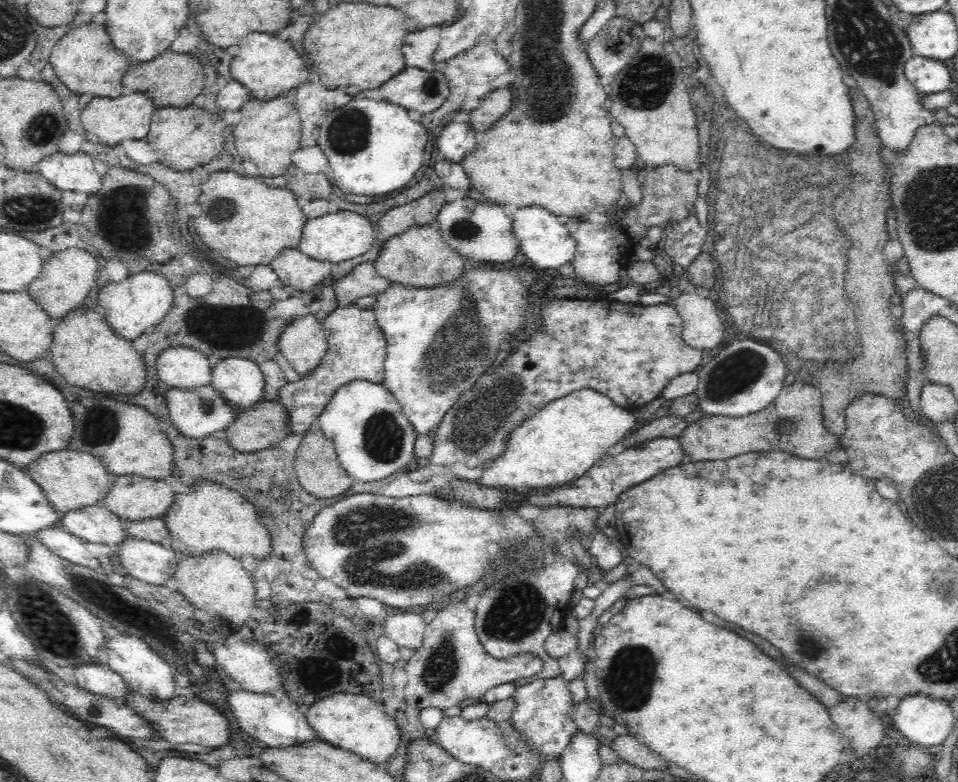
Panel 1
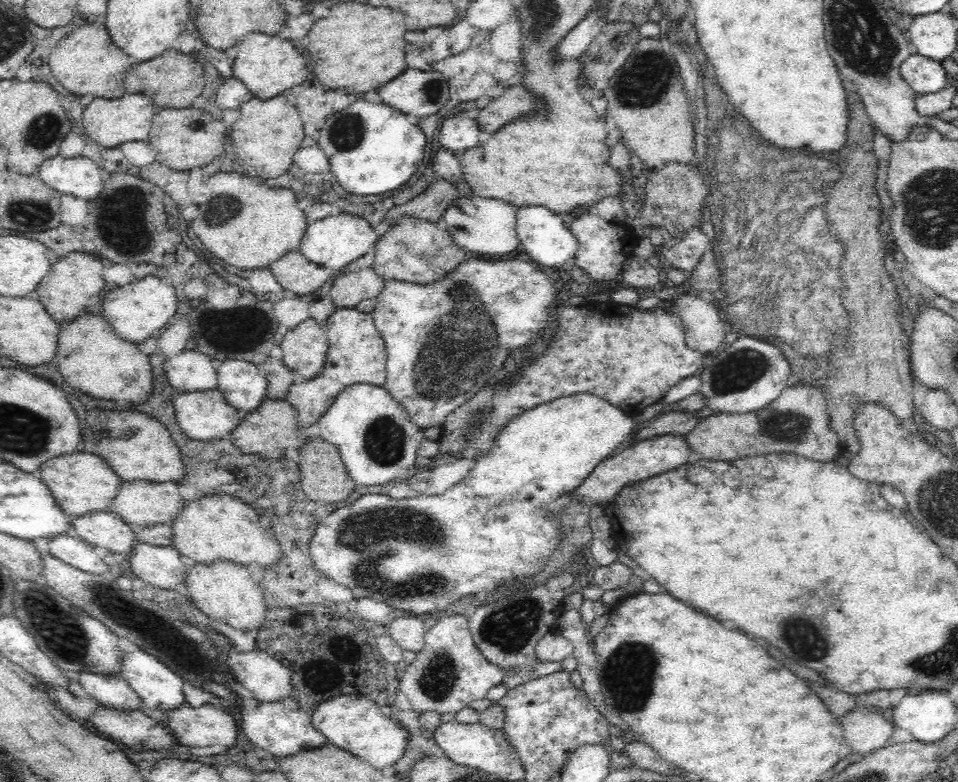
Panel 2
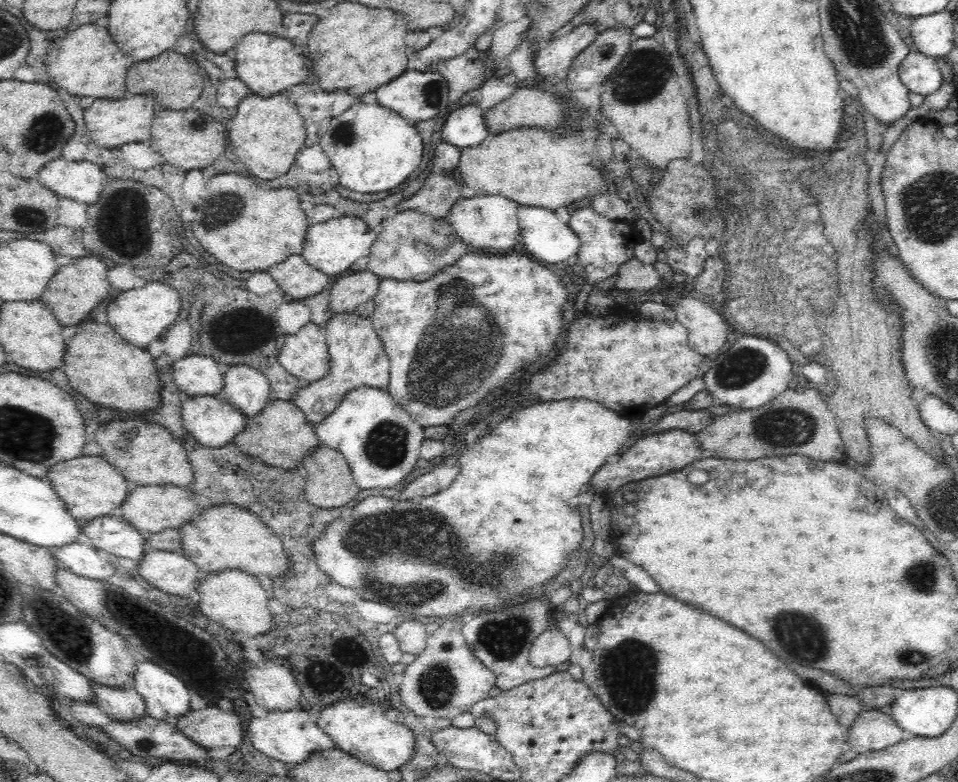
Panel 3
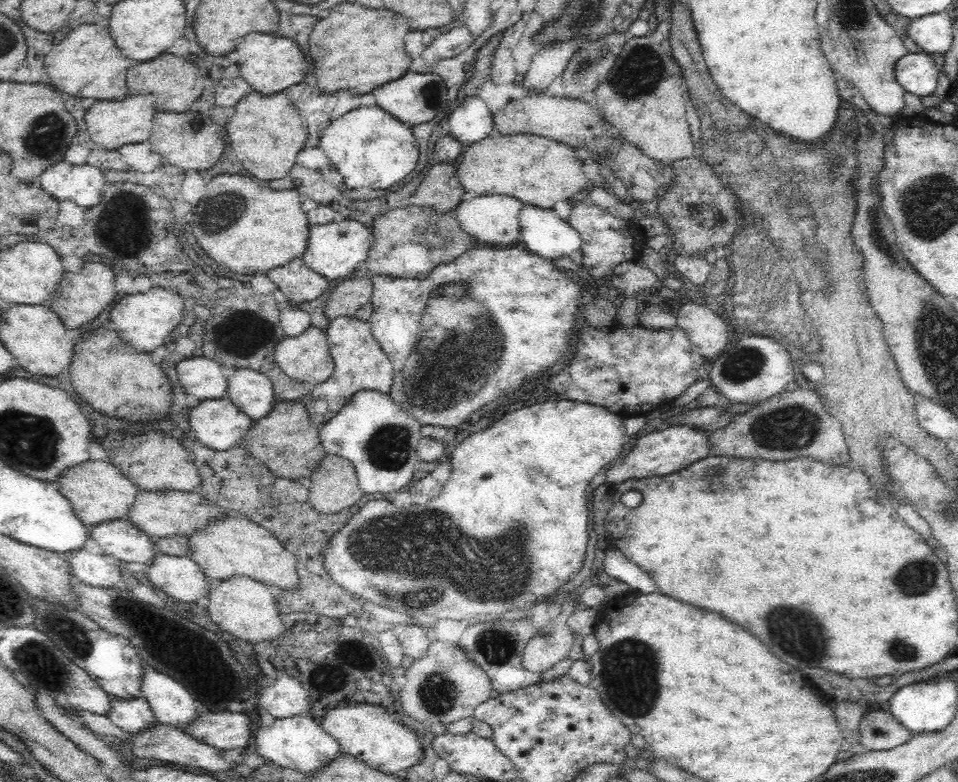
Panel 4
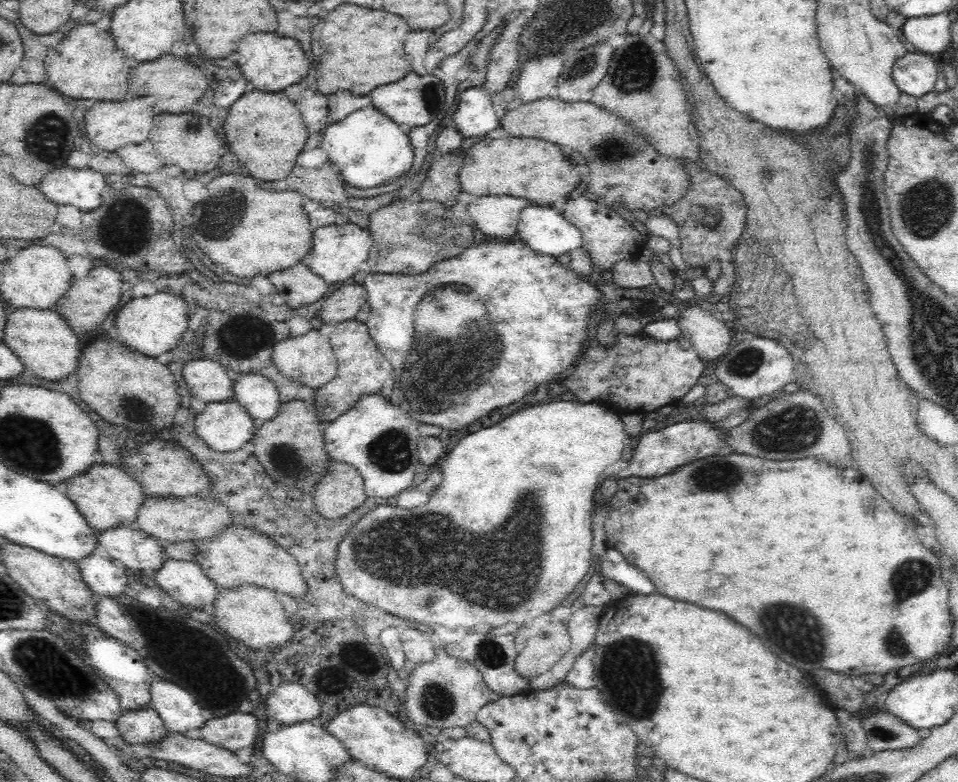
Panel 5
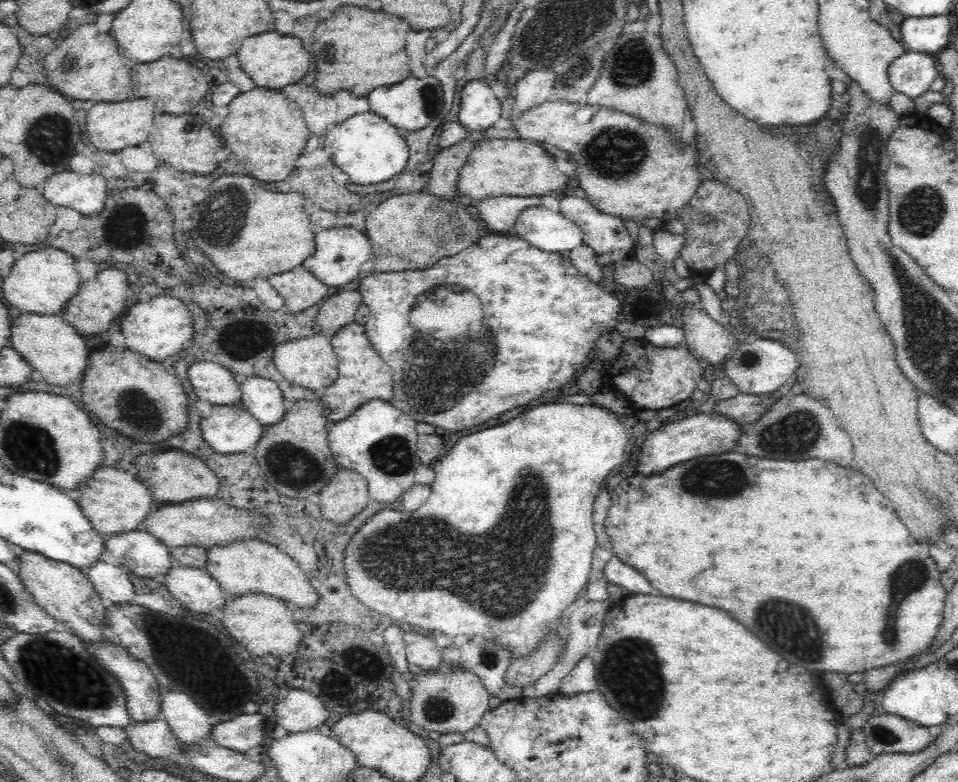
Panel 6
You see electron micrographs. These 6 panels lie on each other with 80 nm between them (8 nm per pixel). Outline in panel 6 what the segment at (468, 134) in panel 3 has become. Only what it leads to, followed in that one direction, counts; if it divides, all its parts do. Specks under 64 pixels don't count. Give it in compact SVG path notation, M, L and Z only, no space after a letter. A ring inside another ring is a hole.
M486 76L467 82L460 96L461 105L457 115L467 131L486 131L501 117L500 101Z

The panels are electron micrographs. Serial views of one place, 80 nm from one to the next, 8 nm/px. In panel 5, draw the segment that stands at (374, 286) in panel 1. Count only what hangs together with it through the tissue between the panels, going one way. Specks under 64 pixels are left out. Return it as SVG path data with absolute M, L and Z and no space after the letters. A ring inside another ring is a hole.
M364 285L339 286L325 299L319 312L324 330L342 321L355 320L360 307L367 302Z

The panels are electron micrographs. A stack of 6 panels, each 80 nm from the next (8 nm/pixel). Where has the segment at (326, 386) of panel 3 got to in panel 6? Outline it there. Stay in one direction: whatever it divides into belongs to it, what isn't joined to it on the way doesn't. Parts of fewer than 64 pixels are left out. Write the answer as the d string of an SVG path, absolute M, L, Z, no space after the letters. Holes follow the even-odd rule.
M356 322L347 324L332 334L330 341L339 364L339 375L334 384L321 392L319 403L328 422L344 420L369 400L393 401L393 371L373 349L365 333L365 325Z

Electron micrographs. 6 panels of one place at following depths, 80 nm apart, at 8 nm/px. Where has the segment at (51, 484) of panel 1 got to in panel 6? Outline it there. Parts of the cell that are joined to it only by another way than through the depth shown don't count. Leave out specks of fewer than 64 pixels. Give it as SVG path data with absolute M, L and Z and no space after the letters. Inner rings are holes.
M102 466L92 480L82 484L78 490L82 495L82 498L77 500L82 513L93 524L95 531L105 538L142 530L143 523L156 505L150 490L141 480L116 467Z

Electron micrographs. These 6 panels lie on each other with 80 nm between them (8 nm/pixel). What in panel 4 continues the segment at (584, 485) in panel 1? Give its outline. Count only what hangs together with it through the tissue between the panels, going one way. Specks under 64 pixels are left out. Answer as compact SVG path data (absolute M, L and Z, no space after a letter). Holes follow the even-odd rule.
M692 424L672 425L660 431L645 431L622 464L606 470L606 481L614 486L626 480L667 476L679 472L688 464L714 454L709 436L710 432Z

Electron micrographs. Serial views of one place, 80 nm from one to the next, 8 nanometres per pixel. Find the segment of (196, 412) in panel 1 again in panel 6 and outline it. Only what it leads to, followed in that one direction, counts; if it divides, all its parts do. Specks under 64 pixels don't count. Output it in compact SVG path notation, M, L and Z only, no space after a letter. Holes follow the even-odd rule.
M241 404L232 406L214 406L208 418L201 418L199 425L203 437L220 454L242 454L248 448L255 448L263 433L263 424L254 418Z

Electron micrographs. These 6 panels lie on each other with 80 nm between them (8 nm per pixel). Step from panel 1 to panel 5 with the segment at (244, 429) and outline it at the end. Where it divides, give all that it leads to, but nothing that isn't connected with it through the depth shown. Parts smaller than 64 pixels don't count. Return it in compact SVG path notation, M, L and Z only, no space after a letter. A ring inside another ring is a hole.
M293 400L283 403L278 414L272 420L266 421L255 432L254 438L251 440L255 446L253 454L260 465L264 466L266 475L272 478L275 484L289 490L289 492L301 490L301 492L312 494L313 490L318 488L318 484L322 482L325 472L328 472L329 462L331 461L325 447L324 426L317 417L313 401Z

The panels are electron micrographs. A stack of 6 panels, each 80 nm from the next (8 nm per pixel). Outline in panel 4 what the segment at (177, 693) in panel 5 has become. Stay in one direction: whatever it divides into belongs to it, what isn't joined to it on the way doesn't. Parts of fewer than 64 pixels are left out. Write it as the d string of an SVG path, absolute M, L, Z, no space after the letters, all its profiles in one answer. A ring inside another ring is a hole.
M145 668L142 675L141 691L157 722L184 731L200 716L196 700L174 678L155 668Z

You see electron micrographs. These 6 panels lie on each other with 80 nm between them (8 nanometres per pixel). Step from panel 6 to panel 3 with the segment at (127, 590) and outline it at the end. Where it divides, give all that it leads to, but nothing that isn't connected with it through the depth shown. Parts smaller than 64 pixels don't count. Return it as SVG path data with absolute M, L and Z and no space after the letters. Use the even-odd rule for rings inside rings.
M70 544L61 549L52 550L62 566L74 575L95 581L108 581L115 572L115 566L104 561L95 549L82 544Z

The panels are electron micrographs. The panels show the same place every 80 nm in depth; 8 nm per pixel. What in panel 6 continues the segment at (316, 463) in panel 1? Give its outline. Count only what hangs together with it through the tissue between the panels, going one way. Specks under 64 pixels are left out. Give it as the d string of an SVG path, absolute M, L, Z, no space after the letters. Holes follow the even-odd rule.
M340 468L316 501L322 516L339 525L362 514L372 500L365 478L358 475L358 472Z

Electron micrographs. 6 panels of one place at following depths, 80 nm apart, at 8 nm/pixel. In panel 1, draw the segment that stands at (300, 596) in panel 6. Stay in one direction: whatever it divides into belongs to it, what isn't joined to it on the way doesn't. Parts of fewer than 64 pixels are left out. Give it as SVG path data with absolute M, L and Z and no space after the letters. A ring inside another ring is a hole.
M202 482L192 494L176 494L174 504L165 514L165 523L173 541L172 547L180 556L197 557L220 551L234 559L252 556L255 560L262 560L274 550L270 532L255 507L238 492L217 484Z

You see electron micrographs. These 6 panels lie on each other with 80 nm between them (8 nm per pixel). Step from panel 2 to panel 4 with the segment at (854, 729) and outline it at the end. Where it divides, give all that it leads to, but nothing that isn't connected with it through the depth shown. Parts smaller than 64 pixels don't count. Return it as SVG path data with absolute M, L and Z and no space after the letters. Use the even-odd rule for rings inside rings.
M889 711L865 713L859 726L862 751L892 750L913 736Z

